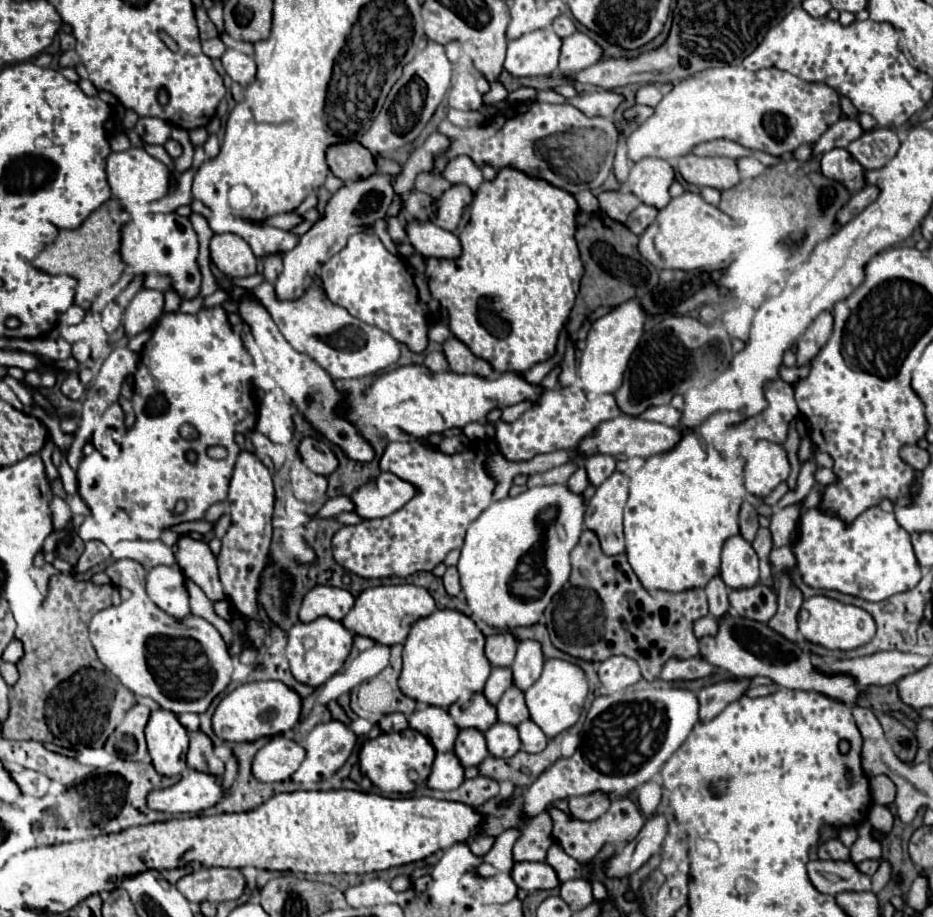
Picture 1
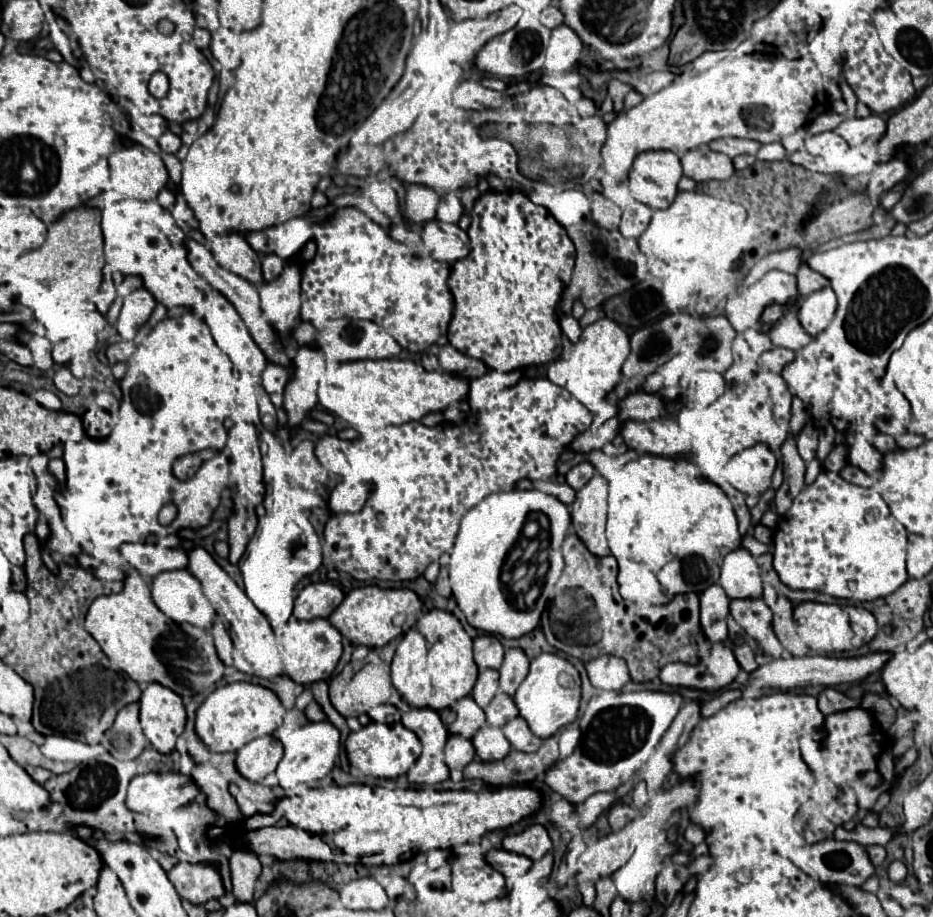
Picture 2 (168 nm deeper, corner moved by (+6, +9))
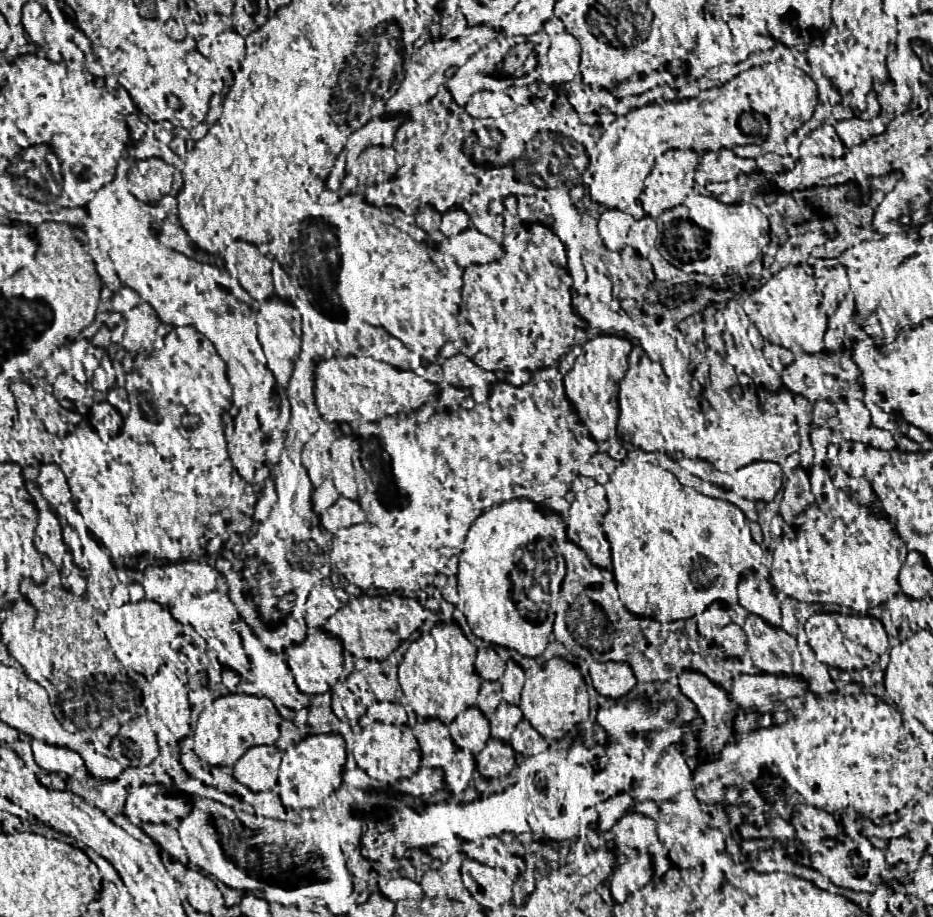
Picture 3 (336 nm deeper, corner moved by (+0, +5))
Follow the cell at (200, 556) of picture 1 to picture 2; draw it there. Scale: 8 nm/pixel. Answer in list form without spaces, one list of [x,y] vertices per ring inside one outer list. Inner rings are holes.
[[[195,548],[189,552],[189,572],[201,582],[207,598],[211,600],[219,620],[223,622],[227,634],[233,640],[233,660],[235,668],[245,674],[253,674],[257,678],[273,680],[277,676],[285,676],[281,666],[281,656],[275,646],[275,634],[267,622],[267,618],[253,606],[253,602],[245,596],[245,592],[231,580],[231,576],[211,558],[203,548]]]

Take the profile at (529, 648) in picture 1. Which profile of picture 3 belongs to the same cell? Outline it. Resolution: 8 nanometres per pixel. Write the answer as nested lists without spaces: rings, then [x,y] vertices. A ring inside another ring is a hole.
[[[507,660],[507,668],[501,678],[501,700],[505,704],[517,706],[519,698],[521,698],[523,684],[525,684],[525,670],[517,662]]]

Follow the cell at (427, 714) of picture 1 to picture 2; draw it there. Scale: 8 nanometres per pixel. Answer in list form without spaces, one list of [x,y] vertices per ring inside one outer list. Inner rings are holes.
[[[431,708],[411,710],[411,712],[403,714],[403,724],[417,734],[425,754],[433,754],[433,756],[443,754],[449,734],[435,710],[431,710]]]

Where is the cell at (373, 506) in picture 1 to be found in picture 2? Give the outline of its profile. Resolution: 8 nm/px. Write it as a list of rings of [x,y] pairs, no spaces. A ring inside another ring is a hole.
[[[345,482],[337,484],[329,496],[329,510],[331,512],[359,512],[365,506],[365,500],[369,496],[369,488],[365,484],[353,484],[347,486]]]

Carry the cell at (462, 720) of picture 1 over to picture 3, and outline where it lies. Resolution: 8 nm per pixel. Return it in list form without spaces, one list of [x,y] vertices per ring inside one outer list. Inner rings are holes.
[[[467,708],[453,722],[449,722],[447,728],[455,746],[471,754],[477,754],[489,740],[489,722],[475,708]]]

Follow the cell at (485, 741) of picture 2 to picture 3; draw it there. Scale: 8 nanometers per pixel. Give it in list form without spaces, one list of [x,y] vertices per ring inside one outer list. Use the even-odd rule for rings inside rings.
[[[489,740],[485,748],[475,754],[477,774],[481,778],[501,778],[515,768],[515,752],[507,742]]]

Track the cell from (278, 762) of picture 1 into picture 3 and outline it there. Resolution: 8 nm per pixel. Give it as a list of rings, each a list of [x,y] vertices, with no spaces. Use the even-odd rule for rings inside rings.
[[[253,746],[231,768],[233,780],[249,792],[271,790],[275,786],[275,774],[281,762],[281,750],[277,746]]]

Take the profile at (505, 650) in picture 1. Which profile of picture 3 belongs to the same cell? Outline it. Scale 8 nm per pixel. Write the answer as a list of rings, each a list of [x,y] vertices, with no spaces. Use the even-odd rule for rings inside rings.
[[[481,648],[477,652],[477,672],[483,680],[491,680],[491,682],[497,682],[503,672],[505,672],[505,662],[491,650],[491,648]]]

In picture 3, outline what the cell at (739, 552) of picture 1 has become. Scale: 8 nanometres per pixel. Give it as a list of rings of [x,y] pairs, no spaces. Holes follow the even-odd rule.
[[[747,572],[737,582],[737,594],[731,604],[733,610],[743,608],[755,618],[765,620],[771,626],[779,624],[779,600],[771,590],[771,582],[755,572]]]

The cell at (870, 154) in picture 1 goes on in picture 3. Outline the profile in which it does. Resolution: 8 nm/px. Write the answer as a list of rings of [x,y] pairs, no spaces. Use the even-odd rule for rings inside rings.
[[[875,116],[871,120],[863,120],[863,118],[851,118],[851,120],[843,120],[843,122],[837,122],[835,128],[839,130],[841,138],[847,142],[861,142],[869,136],[877,136],[881,134],[885,128],[887,128],[887,118],[885,116]]]

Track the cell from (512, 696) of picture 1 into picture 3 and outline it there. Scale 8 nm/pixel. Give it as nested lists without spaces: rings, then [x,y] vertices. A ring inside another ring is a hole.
[[[501,704],[491,716],[489,716],[489,726],[491,726],[491,738],[507,742],[511,734],[519,728],[521,716],[517,712],[517,706],[505,706]]]

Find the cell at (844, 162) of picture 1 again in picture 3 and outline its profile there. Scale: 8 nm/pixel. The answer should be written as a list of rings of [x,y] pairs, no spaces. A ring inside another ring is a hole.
[[[825,124],[825,126],[817,128],[801,144],[801,152],[811,154],[811,156],[821,156],[821,158],[835,158],[835,156],[845,154],[845,146],[843,146],[843,140],[841,140],[837,128],[831,124]]]

